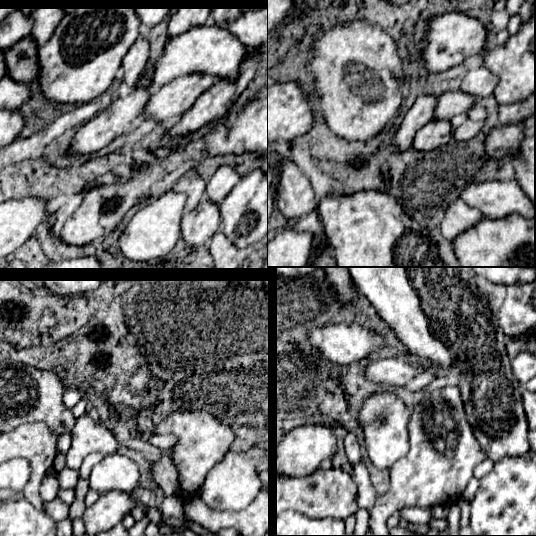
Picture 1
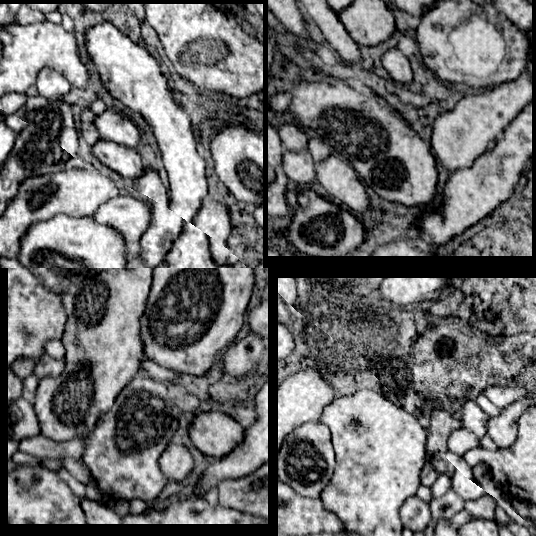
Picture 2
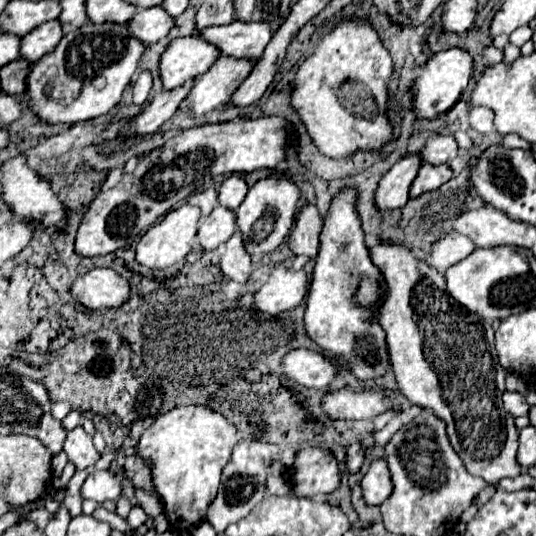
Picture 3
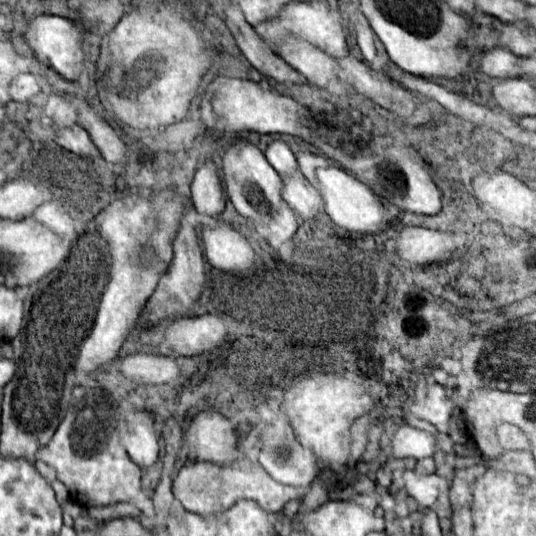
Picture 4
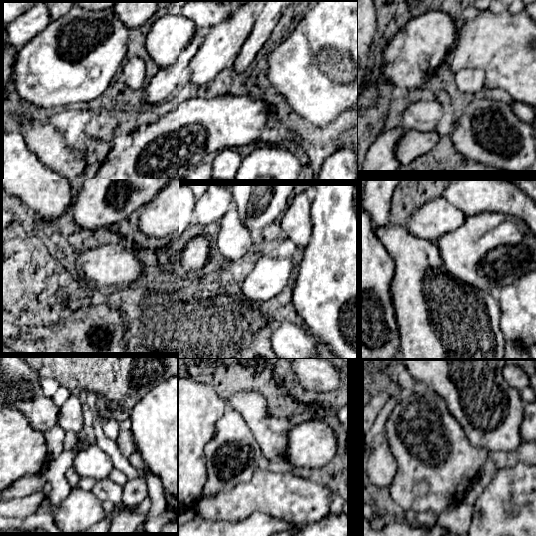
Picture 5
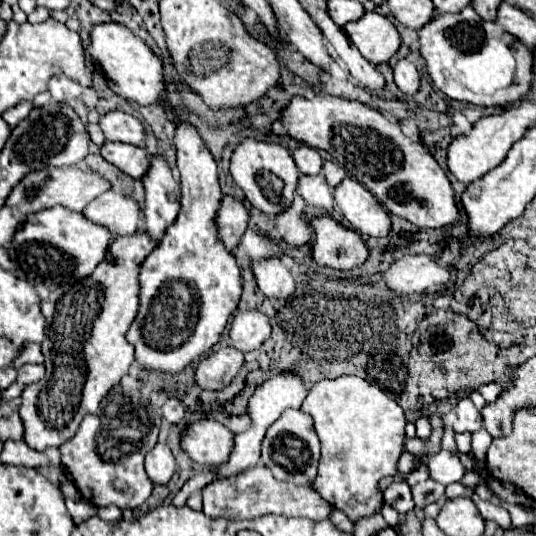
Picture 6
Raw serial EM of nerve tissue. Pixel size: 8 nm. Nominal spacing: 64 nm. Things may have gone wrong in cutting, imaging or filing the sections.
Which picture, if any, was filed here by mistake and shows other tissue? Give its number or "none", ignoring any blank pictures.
none

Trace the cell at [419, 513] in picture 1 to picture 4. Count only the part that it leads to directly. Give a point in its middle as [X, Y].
[103, 515]

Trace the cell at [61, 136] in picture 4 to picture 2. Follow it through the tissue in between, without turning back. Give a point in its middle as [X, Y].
[128, 161]

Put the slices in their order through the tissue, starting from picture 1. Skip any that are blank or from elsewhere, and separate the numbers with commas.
1, 4, 3, 5, 6, 2

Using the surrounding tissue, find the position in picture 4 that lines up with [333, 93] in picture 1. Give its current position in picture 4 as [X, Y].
[166, 88]

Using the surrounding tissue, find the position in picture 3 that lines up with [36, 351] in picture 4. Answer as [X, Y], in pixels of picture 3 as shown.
[482, 383]

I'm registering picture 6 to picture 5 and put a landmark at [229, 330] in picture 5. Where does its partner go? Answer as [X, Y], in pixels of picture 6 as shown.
[304, 323]

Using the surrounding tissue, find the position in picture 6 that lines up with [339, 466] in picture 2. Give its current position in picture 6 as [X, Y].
[322, 450]

